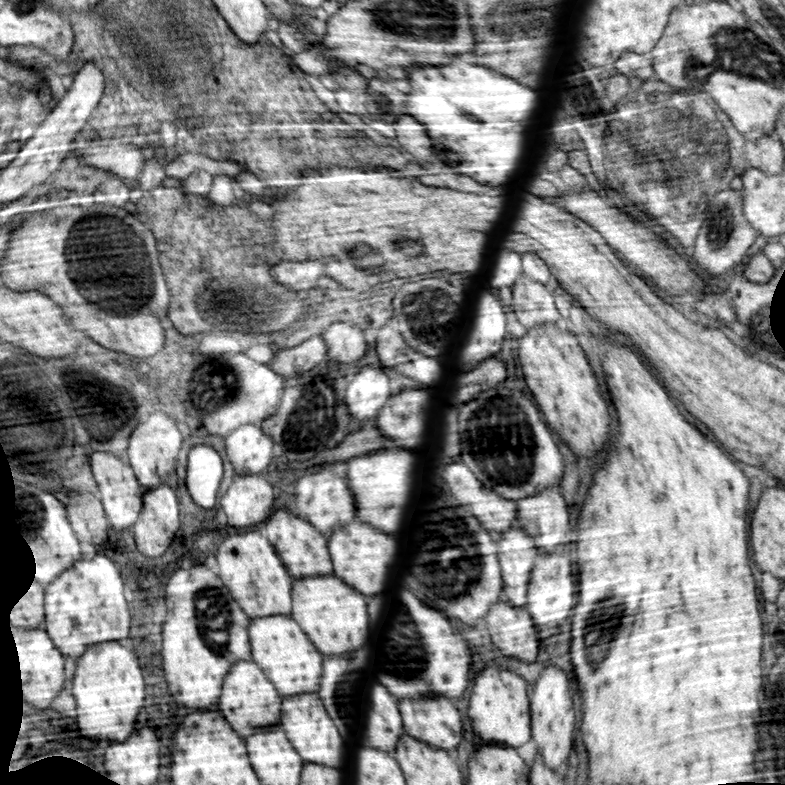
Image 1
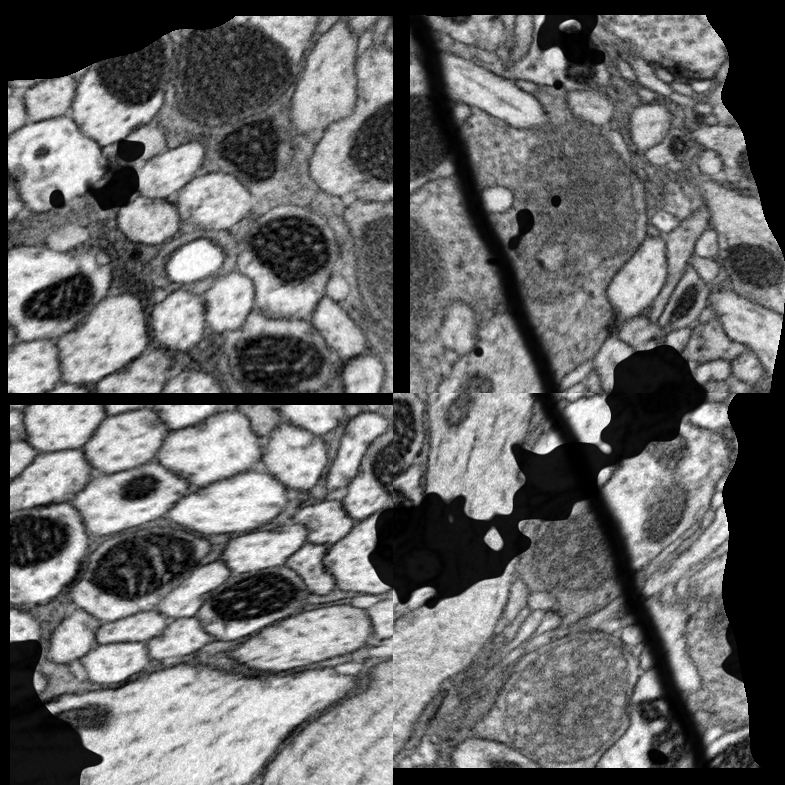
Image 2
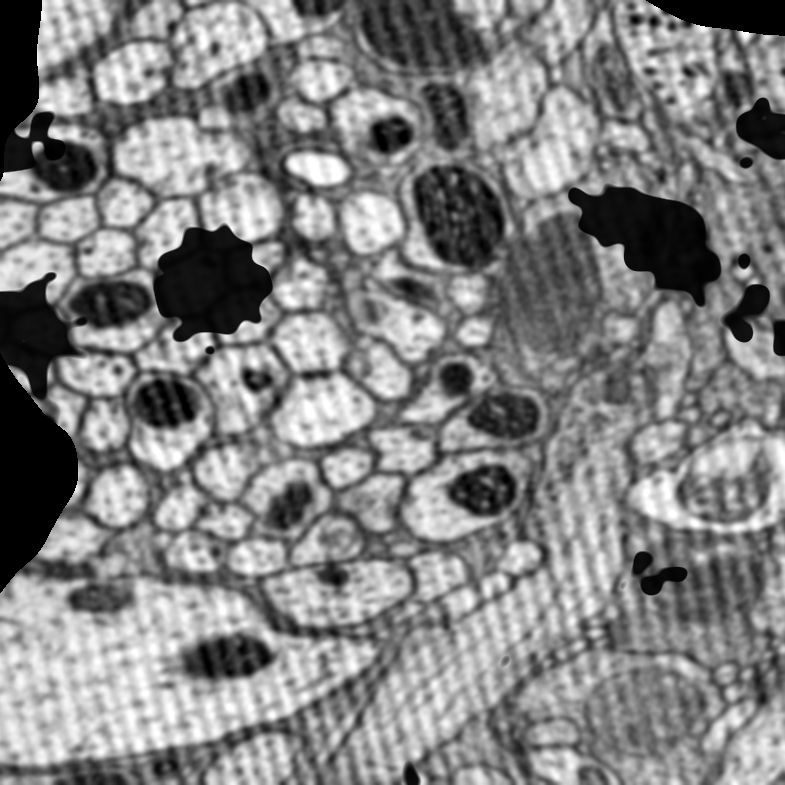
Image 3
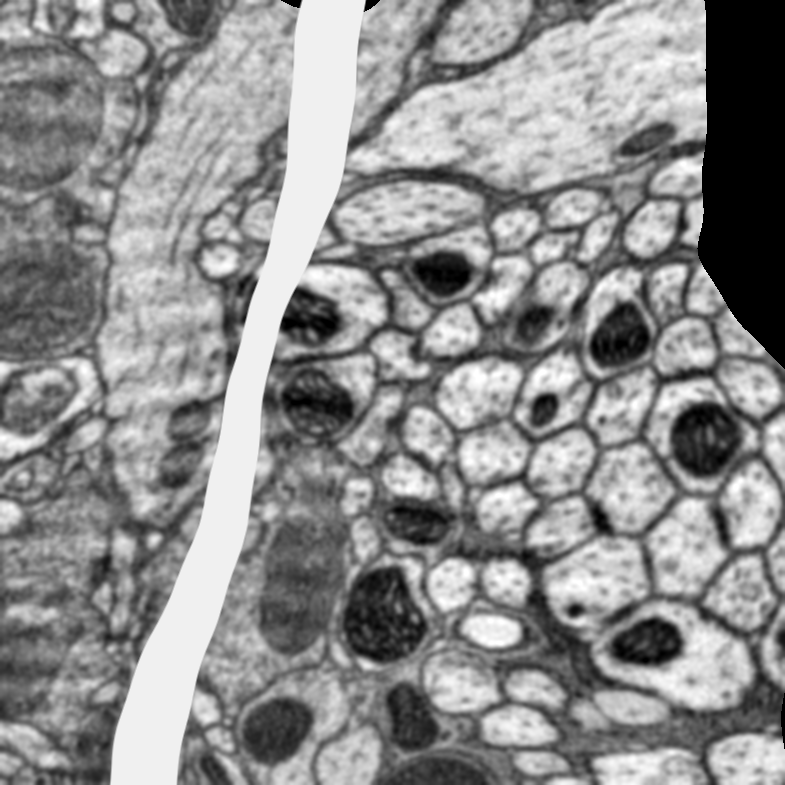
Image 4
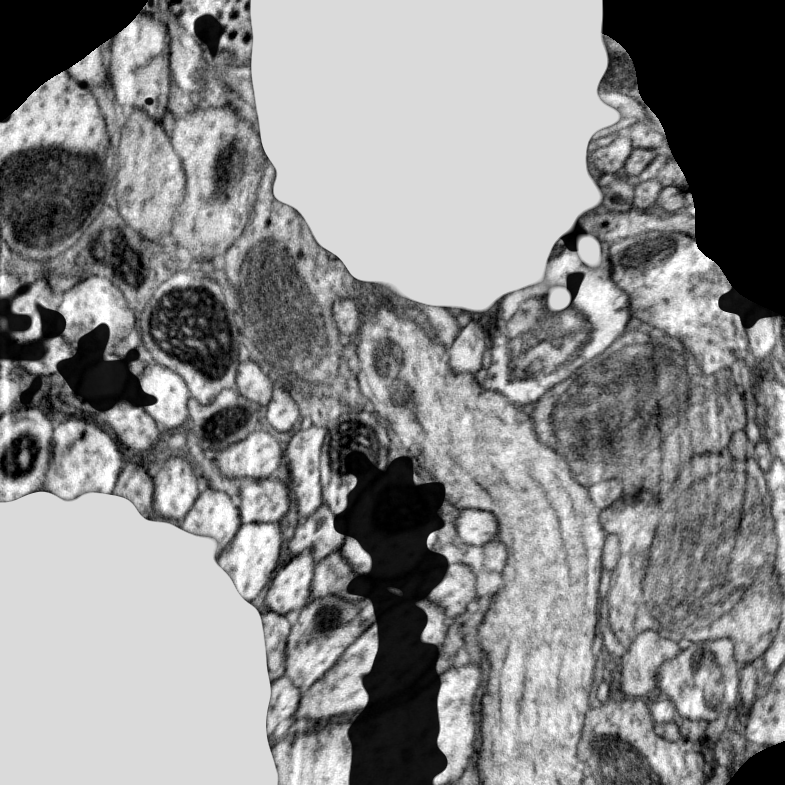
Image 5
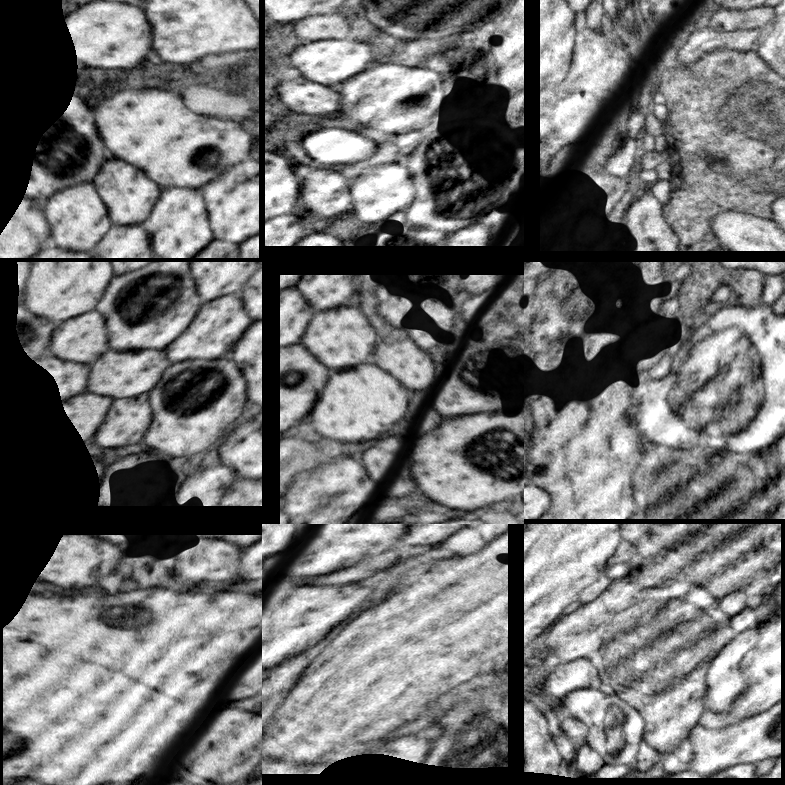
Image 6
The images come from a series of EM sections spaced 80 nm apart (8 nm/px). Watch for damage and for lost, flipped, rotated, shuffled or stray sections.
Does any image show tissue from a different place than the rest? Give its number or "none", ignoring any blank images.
none

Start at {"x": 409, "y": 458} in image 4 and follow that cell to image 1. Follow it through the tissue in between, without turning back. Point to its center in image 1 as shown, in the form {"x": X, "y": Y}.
{"x": 368, "y": 386}

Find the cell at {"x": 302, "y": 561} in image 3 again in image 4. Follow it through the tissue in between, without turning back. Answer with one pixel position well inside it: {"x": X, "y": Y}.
{"x": 445, "y": 266}

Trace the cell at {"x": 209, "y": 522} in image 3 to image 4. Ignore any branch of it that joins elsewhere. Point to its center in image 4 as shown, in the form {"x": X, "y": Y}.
{"x": 550, "y": 246}

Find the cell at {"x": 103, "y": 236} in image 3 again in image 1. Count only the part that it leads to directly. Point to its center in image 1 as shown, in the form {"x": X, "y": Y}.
{"x": 313, "y": 731}

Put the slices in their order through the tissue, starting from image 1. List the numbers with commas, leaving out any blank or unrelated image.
1, 2, 4, 5, 6, 3

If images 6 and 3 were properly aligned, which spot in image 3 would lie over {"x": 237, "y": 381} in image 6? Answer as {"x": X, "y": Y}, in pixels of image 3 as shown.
{"x": 211, "y": 406}

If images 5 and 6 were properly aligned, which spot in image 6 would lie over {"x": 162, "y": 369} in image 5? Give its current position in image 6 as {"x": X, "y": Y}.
{"x": 407, "y": 177}

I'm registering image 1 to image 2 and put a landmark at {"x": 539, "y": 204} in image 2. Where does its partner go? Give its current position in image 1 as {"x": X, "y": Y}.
{"x": 171, "y": 92}

